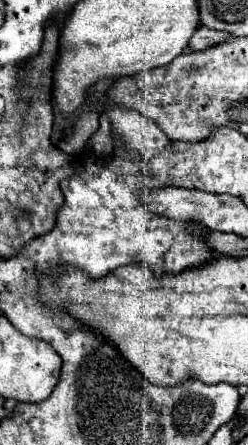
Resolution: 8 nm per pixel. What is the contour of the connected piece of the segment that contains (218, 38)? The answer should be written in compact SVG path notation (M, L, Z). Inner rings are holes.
M198 26L188 42L188 48L206 50L206 46L214 46L218 42L224 42L226 38L230 38L230 34L218 34L218 30L206 30L206 26Z

